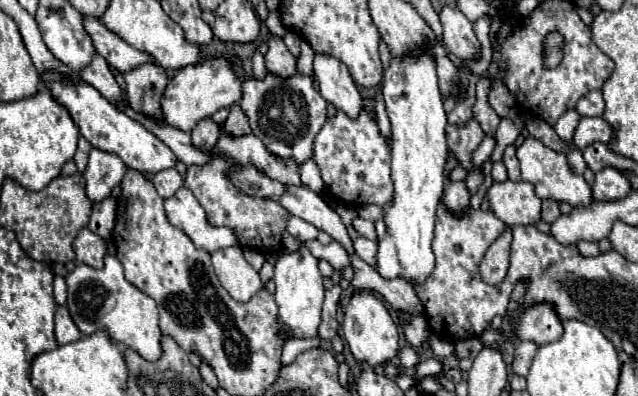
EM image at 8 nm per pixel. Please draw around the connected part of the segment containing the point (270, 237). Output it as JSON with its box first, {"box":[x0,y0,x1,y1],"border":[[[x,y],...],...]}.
{"box":[184,132,304,254],"border":[[[220,132],[220,138],[214,146],[214,154],[204,166],[188,166],[188,172],[184,176],[184,188],[188,188],[196,200],[202,204],[206,210],[208,222],[212,226],[226,226],[234,232],[242,248],[256,250],[260,254],[274,254],[282,248],[282,236],[286,232],[286,224],[290,220],[290,212],[280,206],[278,200],[272,198],[258,198],[258,196],[248,196],[240,188],[234,186],[230,176],[232,168],[246,168],[246,166],[256,166],[262,174],[266,174],[270,180],[278,180],[284,186],[304,186],[300,182],[300,166],[292,158],[278,158],[268,148],[260,138],[254,134],[248,136],[232,136],[228,132]]]}

